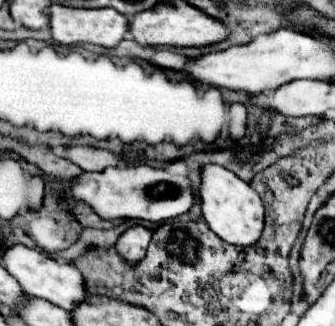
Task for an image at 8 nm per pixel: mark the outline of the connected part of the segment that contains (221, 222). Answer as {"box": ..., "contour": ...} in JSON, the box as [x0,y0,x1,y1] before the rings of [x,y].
{"box":[200,165,264,245],"contour":[[[200,165],[200,205],[208,227],[230,245],[254,245],[264,227],[264,205],[258,193],[232,171],[220,165]]]}

